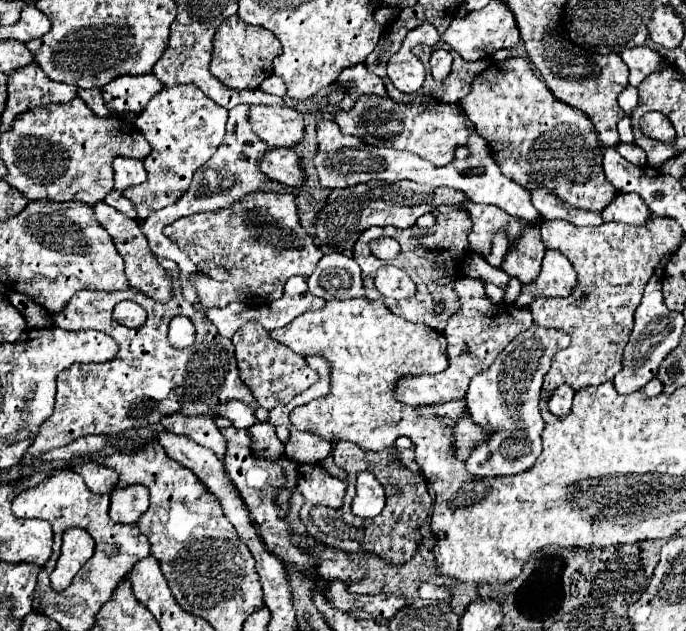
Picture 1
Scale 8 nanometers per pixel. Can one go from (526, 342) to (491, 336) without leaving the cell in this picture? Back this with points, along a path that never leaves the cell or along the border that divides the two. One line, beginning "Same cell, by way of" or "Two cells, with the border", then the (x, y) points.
Two cells, with the border (465, 399), (470, 382), (478, 374), (488, 370), (496, 361), (498, 354), (512, 340), (515, 340), (522, 332), (525, 332), (533, 325)

